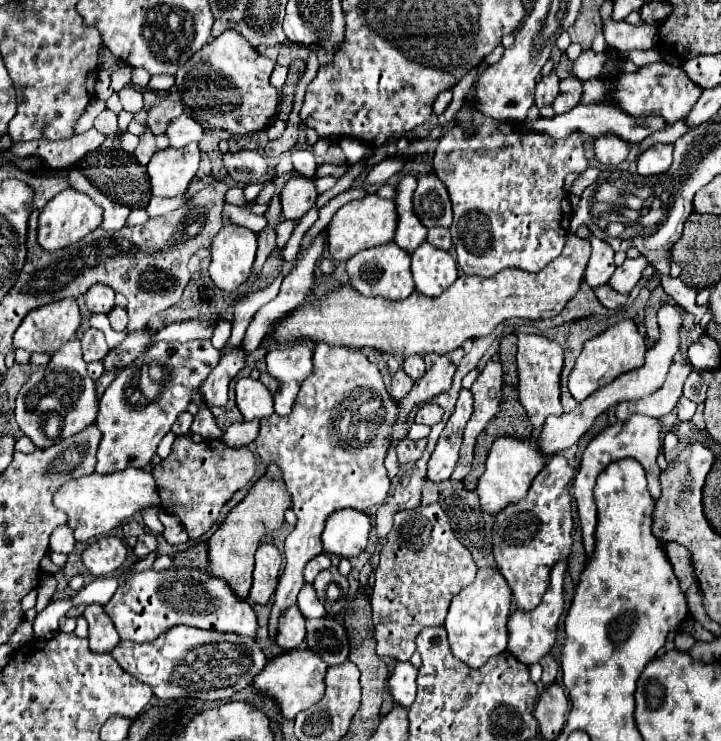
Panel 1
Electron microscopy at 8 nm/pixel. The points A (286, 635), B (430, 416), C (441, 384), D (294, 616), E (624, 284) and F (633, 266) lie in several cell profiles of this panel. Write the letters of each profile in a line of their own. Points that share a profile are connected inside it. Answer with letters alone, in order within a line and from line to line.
A D
B
C
E F

